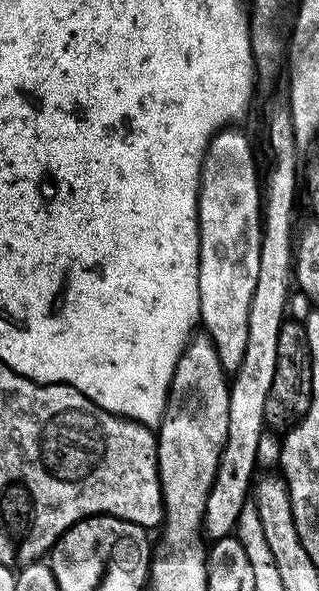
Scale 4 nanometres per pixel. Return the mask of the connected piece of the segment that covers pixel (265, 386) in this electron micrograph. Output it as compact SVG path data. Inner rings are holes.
M289 104L274 105L266 117L266 141L269 151L274 155L274 170L270 178L265 178L263 194L263 226L262 254L260 255L260 279L256 279L256 291L252 295L252 307L248 319L248 347L244 351L244 359L238 372L233 376L230 386L230 406L228 407L228 439L222 451L222 463L218 467L218 478L210 489L210 498L206 504L204 518L207 526L214 525L218 517L227 521L230 527L237 526L238 516L243 505L247 504L246 488L250 485L250 476L256 470L258 460L258 444L264 435L264 399L268 399L268 391L272 387L272 379L276 375L278 358L278 336L282 333L282 316L286 313L286 291L292 279L292 237L290 241L290 223L294 219L294 191L300 183L300 154L294 142L292 131L292 115Z

